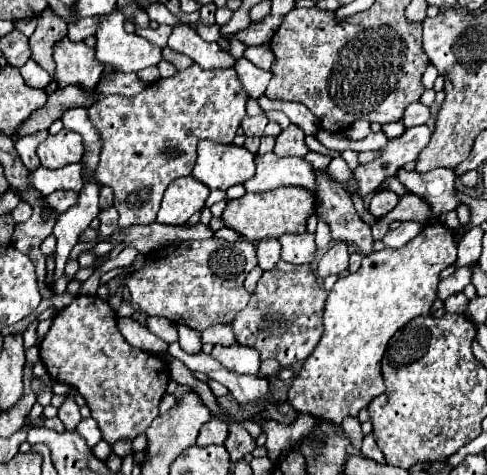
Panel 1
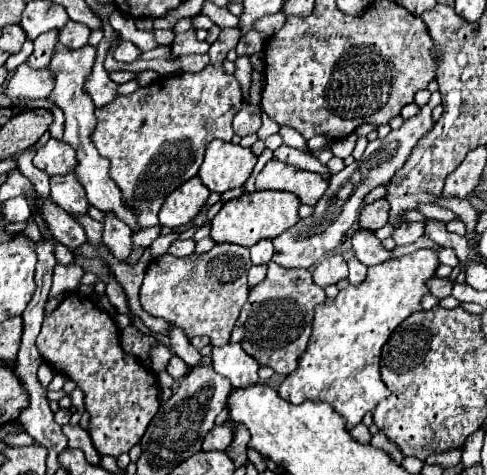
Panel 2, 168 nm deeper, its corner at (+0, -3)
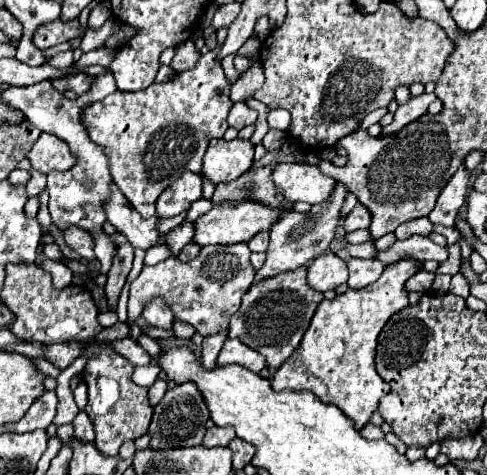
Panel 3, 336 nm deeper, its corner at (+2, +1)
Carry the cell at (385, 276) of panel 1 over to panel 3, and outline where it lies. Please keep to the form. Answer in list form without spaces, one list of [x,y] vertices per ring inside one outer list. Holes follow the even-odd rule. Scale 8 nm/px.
[[[399,260],[389,264],[381,278],[363,290],[347,290],[335,300],[323,300],[311,318],[307,332],[293,356],[277,368],[271,380],[275,392],[309,390],[321,402],[337,406],[353,420],[355,430],[361,430],[373,412],[379,398],[389,392],[389,384],[375,370],[377,336],[385,322],[409,304],[405,282],[421,268],[417,260]]]

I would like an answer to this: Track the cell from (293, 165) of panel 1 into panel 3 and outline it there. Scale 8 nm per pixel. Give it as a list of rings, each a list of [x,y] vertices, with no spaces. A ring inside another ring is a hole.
[[[277,164],[273,170],[273,182],[285,192],[289,202],[309,202],[321,204],[331,198],[335,190],[335,180],[325,176],[317,166],[309,164]]]

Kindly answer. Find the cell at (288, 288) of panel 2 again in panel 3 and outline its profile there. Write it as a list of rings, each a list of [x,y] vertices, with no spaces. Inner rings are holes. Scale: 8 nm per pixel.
[[[301,266],[297,270],[277,274],[251,286],[249,292],[243,296],[239,312],[231,318],[229,338],[239,338],[249,348],[261,352],[267,358],[269,368],[279,368],[299,346],[311,322],[311,316],[323,300],[321,292],[307,286],[305,276],[307,268]]]

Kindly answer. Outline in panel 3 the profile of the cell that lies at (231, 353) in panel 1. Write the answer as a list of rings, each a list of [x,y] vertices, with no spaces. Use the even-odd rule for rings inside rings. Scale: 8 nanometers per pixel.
[[[227,338],[225,344],[223,344],[223,348],[221,348],[221,352],[219,352],[217,364],[219,366],[225,366],[225,364],[241,364],[241,366],[249,368],[251,372],[259,374],[267,366],[267,360],[259,352],[251,350],[249,346],[245,346],[243,342]]]

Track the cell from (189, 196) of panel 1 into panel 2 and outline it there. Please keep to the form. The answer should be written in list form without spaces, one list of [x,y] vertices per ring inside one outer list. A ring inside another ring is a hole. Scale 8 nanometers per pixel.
[[[193,176],[191,180],[183,182],[177,190],[173,190],[159,212],[161,226],[167,228],[181,228],[189,224],[201,210],[201,206],[209,198],[209,190],[203,186],[199,176]]]

